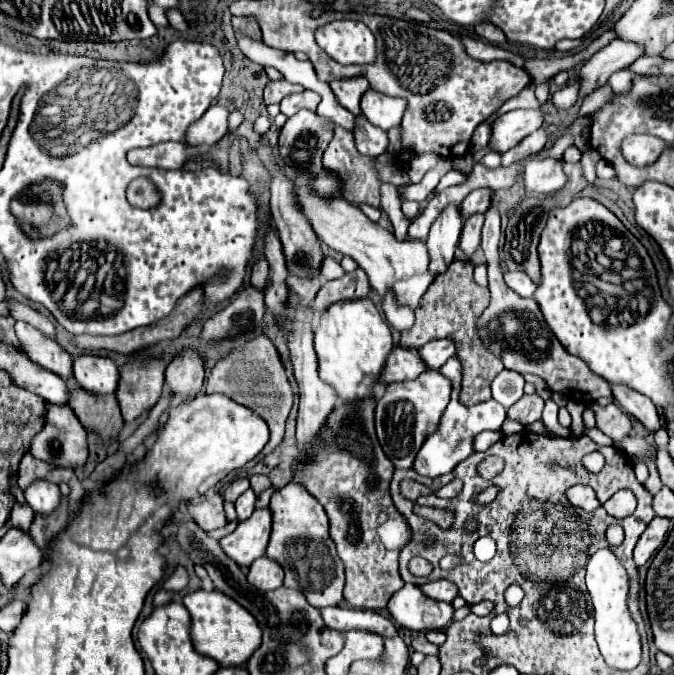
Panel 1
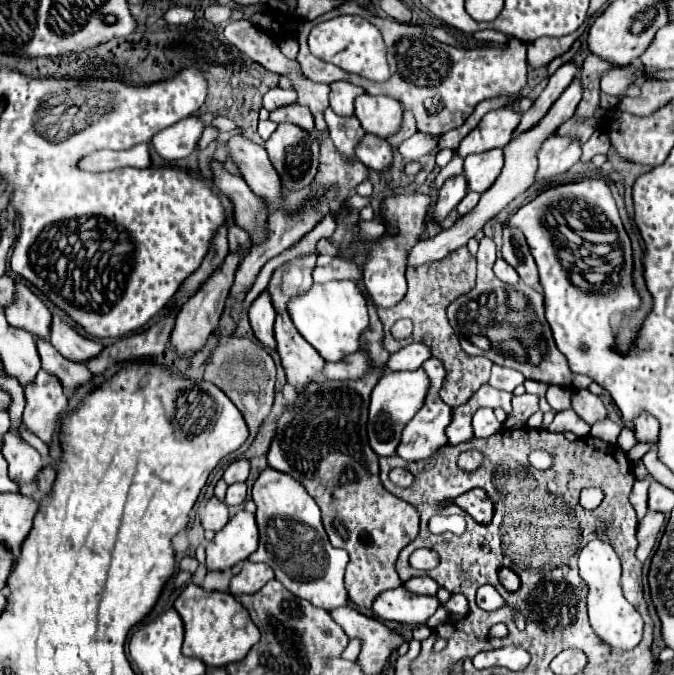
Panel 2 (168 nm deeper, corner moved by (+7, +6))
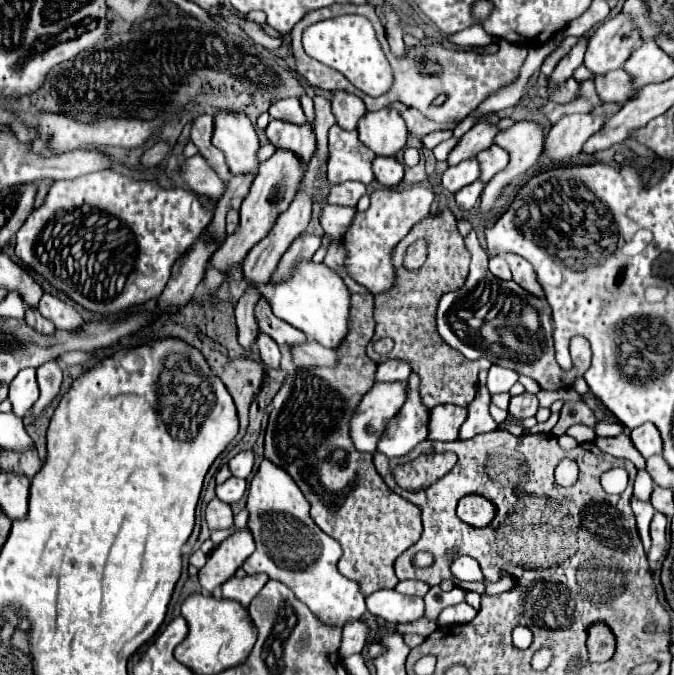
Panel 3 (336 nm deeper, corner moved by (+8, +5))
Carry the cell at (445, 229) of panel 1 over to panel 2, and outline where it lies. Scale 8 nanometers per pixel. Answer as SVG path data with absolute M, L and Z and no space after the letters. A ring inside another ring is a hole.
M462 174L454 176L454 178L448 178L444 182L444 186L438 190L438 200L432 206L432 220L436 224L440 224L458 206L458 202L466 194L468 194L468 190L466 190L466 178L462 178Z

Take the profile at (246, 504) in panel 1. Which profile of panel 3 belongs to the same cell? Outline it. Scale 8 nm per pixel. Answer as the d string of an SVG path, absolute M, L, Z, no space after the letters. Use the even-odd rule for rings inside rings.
M229 477L225 483L217 485L217 497L219 497L221 501L229 503L229 505L231 505L231 503L237 503L237 501L243 497L245 487L247 487L245 479L239 479L239 477Z

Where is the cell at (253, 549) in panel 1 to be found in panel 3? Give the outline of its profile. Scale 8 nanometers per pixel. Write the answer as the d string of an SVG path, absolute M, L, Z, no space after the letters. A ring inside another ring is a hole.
M247 529L235 531L229 539L225 539L219 547L215 547L207 563L199 569L199 583L207 593L213 593L215 587L223 585L227 579L235 575L235 571L243 565L243 561L255 551L253 537Z

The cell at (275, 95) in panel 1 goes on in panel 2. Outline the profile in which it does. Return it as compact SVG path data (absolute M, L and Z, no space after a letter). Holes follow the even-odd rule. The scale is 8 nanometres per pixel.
M270 88L266 94L264 94L264 108L266 110L274 110L278 106L284 106L284 104L290 104L296 100L296 90L284 90L284 88Z

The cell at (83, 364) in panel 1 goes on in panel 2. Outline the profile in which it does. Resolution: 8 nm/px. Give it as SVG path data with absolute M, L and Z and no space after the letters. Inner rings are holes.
M58 316L52 318L50 342L66 360L72 360L72 362L88 362L104 350L104 346L100 342L80 336L74 328L70 328Z

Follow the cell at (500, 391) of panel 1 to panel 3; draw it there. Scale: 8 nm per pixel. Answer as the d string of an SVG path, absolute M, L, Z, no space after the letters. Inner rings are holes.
M491 365L489 377L487 377L487 389L489 389L491 395L505 393L517 383L517 379L519 379L517 371L505 369L505 367L499 367L499 365Z

